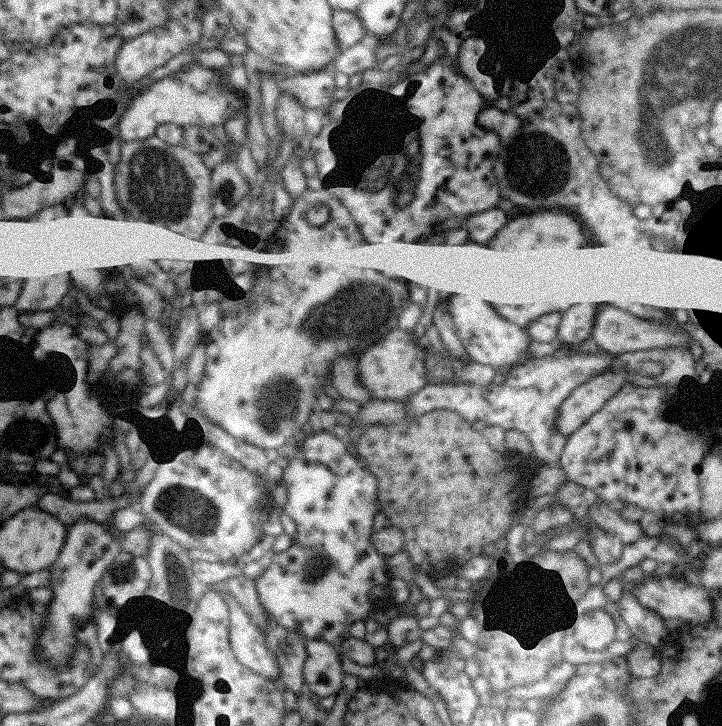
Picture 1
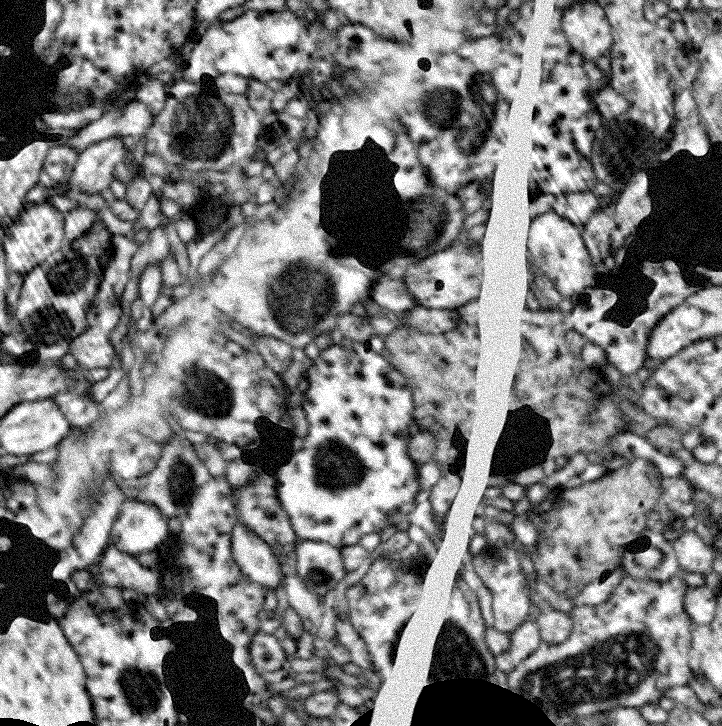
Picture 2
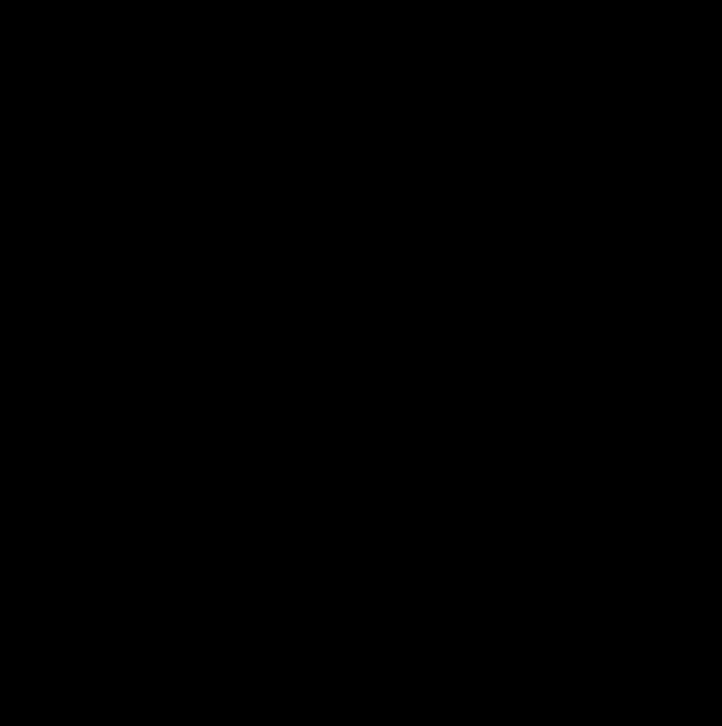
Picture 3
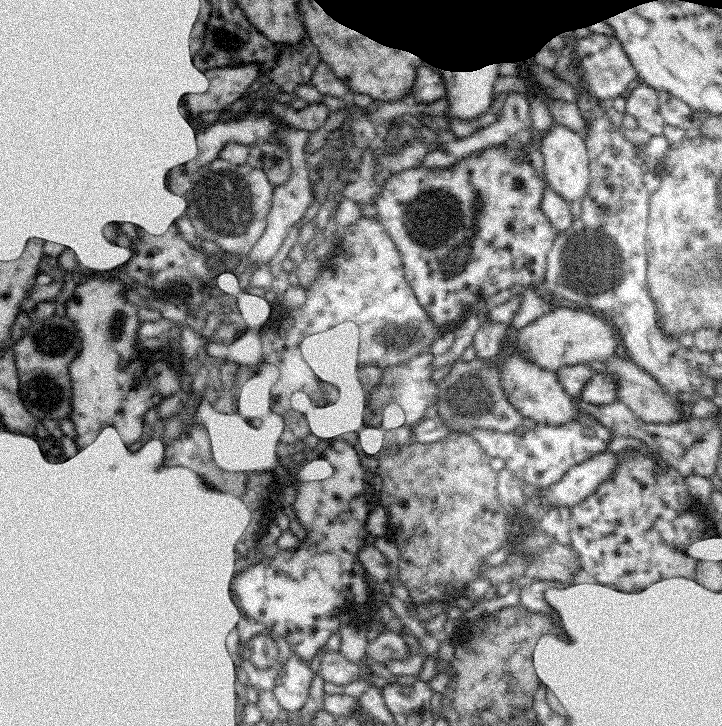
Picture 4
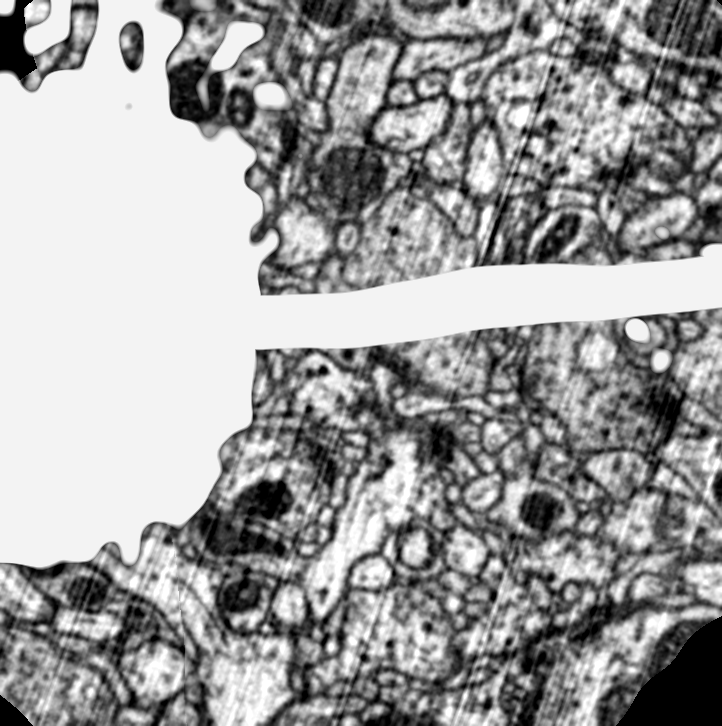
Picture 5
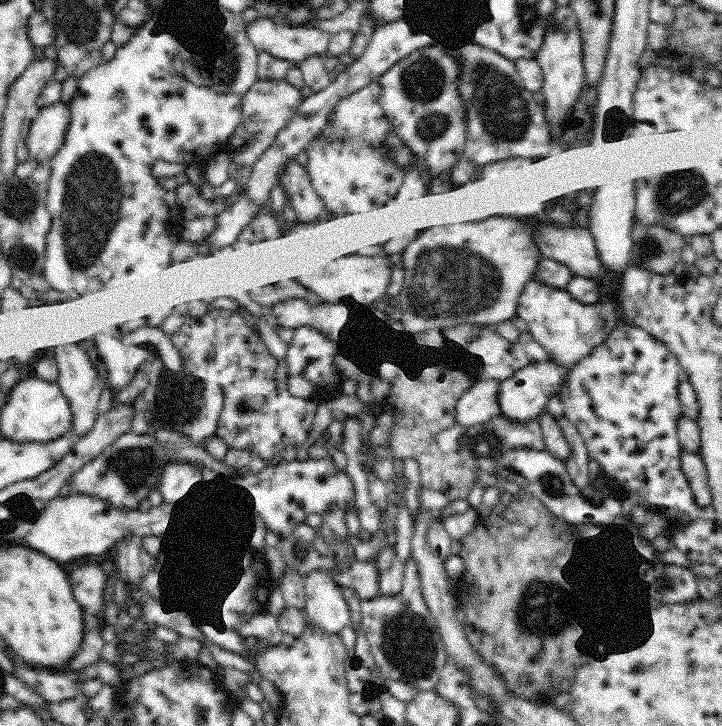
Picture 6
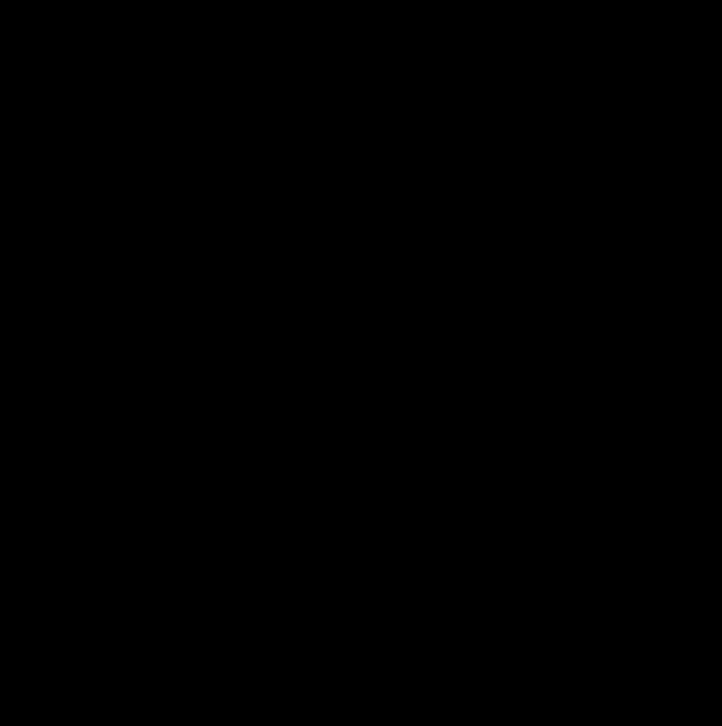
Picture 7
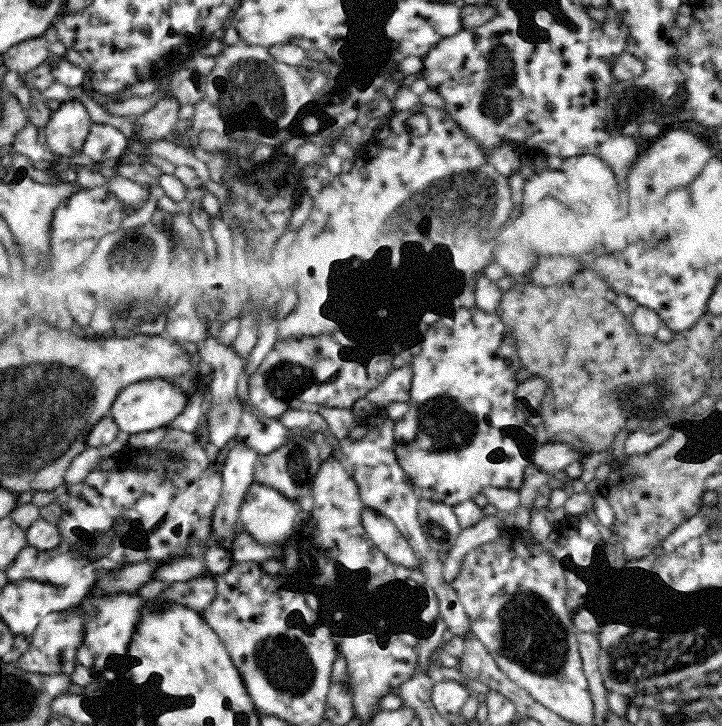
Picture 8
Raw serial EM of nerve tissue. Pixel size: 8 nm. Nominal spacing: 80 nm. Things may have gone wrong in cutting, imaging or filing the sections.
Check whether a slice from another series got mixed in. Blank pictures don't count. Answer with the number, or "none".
none

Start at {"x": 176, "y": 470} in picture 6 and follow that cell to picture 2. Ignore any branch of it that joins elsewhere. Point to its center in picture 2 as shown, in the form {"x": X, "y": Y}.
{"x": 140, "y": 527}

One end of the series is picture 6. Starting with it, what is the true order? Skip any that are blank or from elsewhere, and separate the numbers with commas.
6, 5, 4, 1, 2, 8

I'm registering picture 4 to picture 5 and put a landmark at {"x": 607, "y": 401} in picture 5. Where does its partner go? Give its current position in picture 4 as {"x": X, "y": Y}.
{"x": 491, "y": 708}

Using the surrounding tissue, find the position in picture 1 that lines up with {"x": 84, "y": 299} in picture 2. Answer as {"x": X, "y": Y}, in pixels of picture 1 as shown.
{"x": 62, "y": 404}

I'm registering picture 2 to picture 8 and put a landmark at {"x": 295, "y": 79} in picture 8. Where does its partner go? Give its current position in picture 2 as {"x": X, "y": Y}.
{"x": 245, "y": 113}

